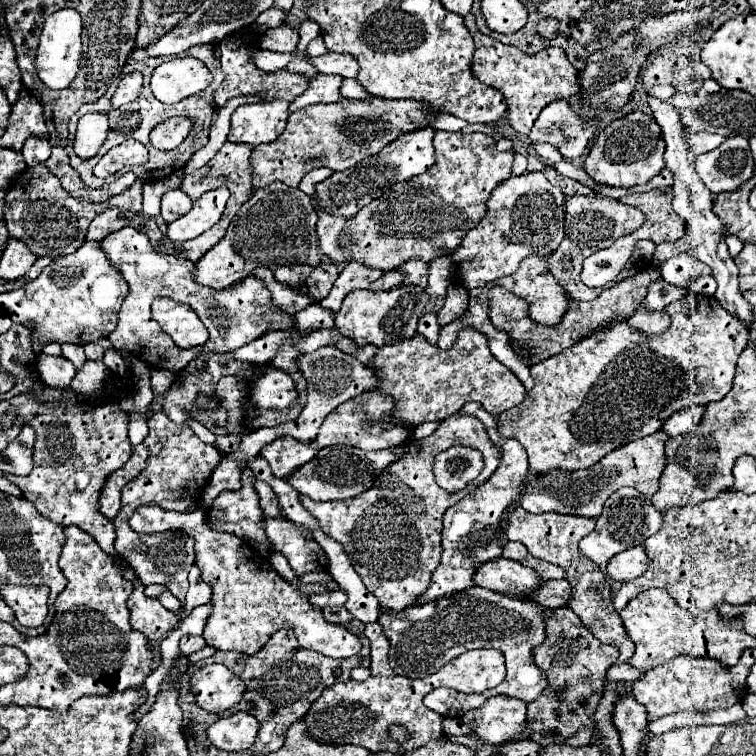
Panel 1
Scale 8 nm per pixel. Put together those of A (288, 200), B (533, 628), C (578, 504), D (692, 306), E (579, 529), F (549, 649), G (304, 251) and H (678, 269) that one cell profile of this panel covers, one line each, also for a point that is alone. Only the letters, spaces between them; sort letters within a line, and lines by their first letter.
A G
B
C
D
E
F
H

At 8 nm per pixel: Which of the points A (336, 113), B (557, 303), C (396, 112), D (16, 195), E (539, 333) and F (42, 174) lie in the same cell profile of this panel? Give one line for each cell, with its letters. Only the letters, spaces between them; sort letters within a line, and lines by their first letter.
A C
B
D F
E

